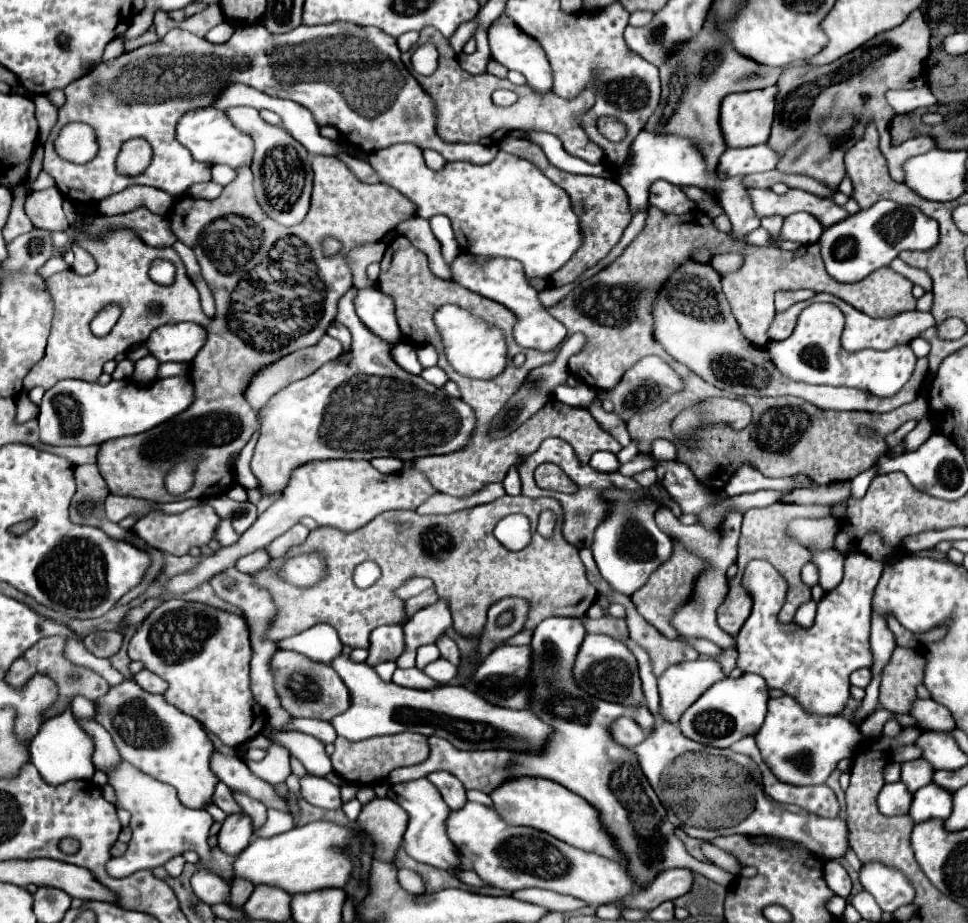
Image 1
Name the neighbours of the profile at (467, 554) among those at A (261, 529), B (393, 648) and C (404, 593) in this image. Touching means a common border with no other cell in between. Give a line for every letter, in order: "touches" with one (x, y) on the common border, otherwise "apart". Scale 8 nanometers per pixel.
A: touches (367, 523)
B: touches (380, 626)
C: touches (407, 579)

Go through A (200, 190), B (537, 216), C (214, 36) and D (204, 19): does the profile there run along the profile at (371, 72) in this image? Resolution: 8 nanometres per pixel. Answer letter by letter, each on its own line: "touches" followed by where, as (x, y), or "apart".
A: touches (195, 183)
B: touches (397, 143)
C: touches (224, 42)
D: touches (188, 31)

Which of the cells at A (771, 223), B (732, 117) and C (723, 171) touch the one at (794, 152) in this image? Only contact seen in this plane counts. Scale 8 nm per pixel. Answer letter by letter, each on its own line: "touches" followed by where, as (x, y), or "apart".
A: apart
B: touches (773, 114)
C: touches (775, 154)

